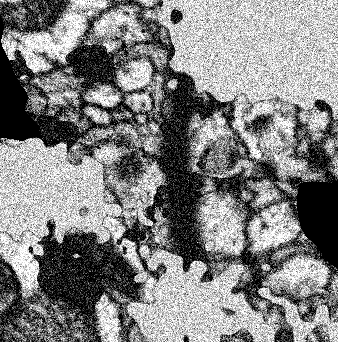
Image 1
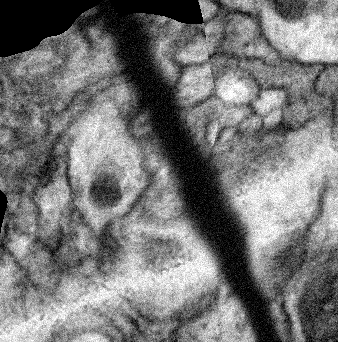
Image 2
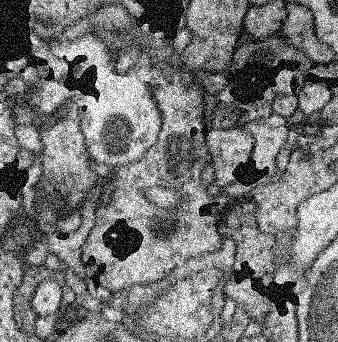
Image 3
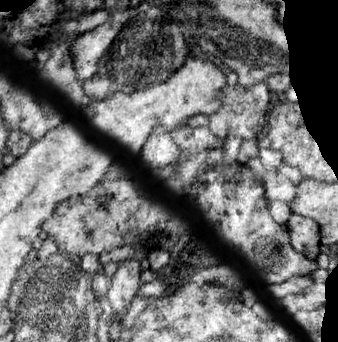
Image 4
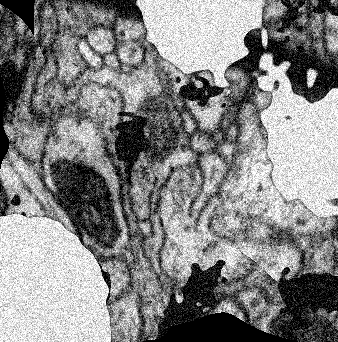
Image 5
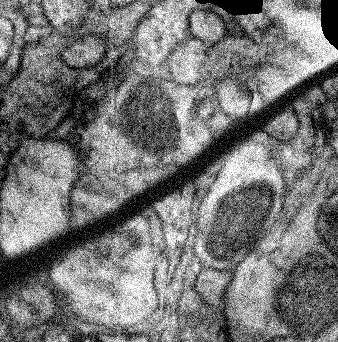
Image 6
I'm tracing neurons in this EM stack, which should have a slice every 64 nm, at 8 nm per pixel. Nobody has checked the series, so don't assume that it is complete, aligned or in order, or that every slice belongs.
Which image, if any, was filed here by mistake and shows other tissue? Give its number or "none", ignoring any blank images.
4

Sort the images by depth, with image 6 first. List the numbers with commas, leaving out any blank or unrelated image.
6, 5, 1, 2, 3

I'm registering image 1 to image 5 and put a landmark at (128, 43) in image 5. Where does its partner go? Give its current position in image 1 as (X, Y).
(138, 89)

